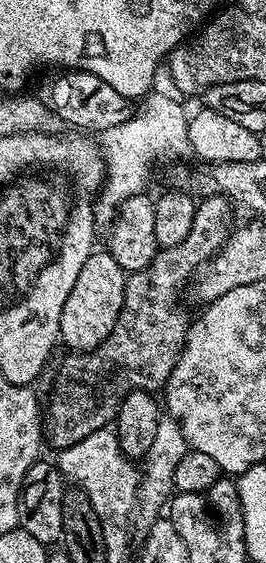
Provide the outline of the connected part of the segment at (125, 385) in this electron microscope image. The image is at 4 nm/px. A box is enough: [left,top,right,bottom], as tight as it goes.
[43,194,234,451]

